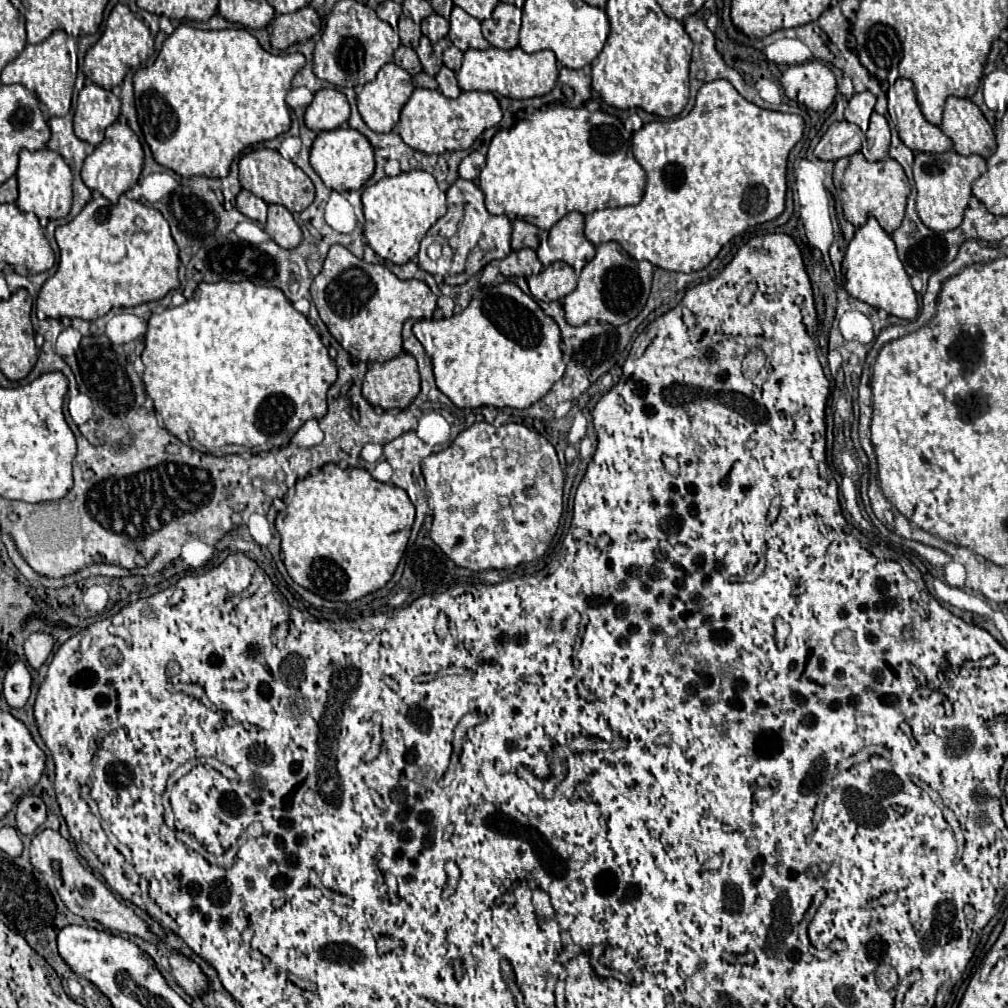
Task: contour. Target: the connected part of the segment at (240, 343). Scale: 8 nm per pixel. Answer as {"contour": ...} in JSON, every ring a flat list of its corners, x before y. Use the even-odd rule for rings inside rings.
{"contour":[[217,281,217,283,199,283,195,289,195,295,179,305,179,307,167,307,161,313,153,313,149,317,147,333,145,333,145,351,141,353,141,359,145,363,143,371,143,383,147,395,155,403,157,415,163,419,163,425,169,433,173,433,181,443,209,453,209,455,227,455,227,453,261,453,261,451,273,451,279,447,289,445,291,437,297,433,299,425,303,425,307,419,321,419,327,413,327,389,337,379,337,367,335,361,329,357,327,347,321,343,319,333,313,329,313,325,307,321,305,315,301,315,293,303,283,295,277,287,261,287,253,285,251,281]]}

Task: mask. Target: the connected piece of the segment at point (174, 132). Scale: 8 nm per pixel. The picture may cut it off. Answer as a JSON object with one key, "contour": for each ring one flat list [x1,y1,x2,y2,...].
{"contour":[[179,25,165,39,155,63,133,75,139,123,155,161,173,169,181,177,225,177,231,161,245,147,275,139,289,131,291,113,285,103,285,95,291,89,291,79,303,65,305,57,301,53,273,55,265,51,245,29,205,31]]}

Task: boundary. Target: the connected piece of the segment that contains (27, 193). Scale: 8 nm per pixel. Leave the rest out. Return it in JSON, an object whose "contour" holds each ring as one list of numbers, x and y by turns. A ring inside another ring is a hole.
{"contour":[[23,149,19,153,19,169,15,173,19,181,19,199,17,207,25,213,35,213,39,219,59,219,65,217,71,211,71,169,63,161,63,157,51,149,39,149,39,151,27,151]]}

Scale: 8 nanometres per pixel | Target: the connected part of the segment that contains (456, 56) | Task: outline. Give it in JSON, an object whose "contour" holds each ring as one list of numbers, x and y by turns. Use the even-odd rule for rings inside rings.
{"contour":[[453,45,443,51,443,63,445,63,451,71,459,71,461,59,463,59,463,53,461,53,457,47,453,47]]}

